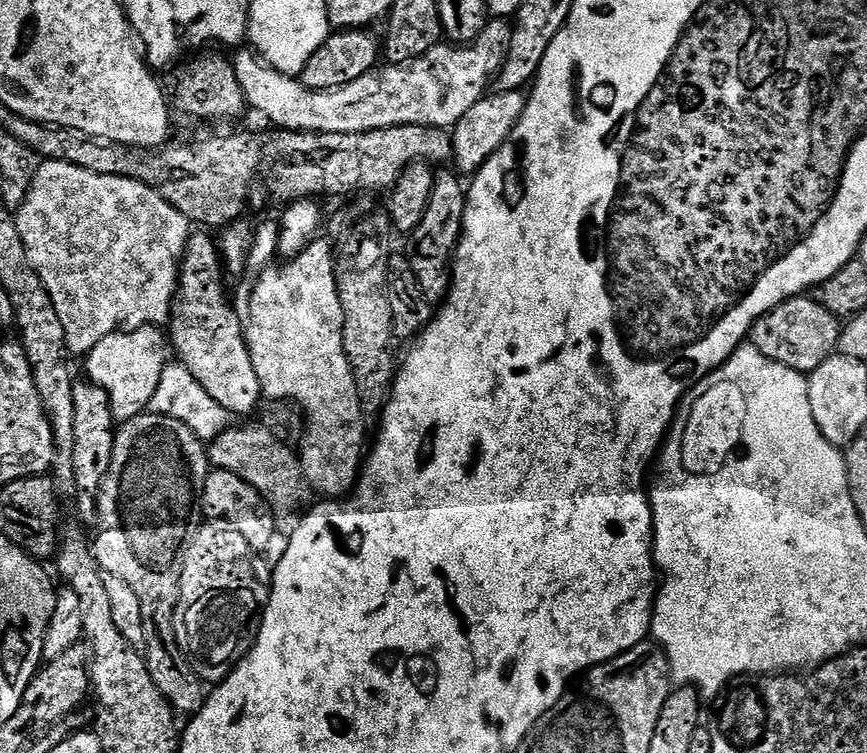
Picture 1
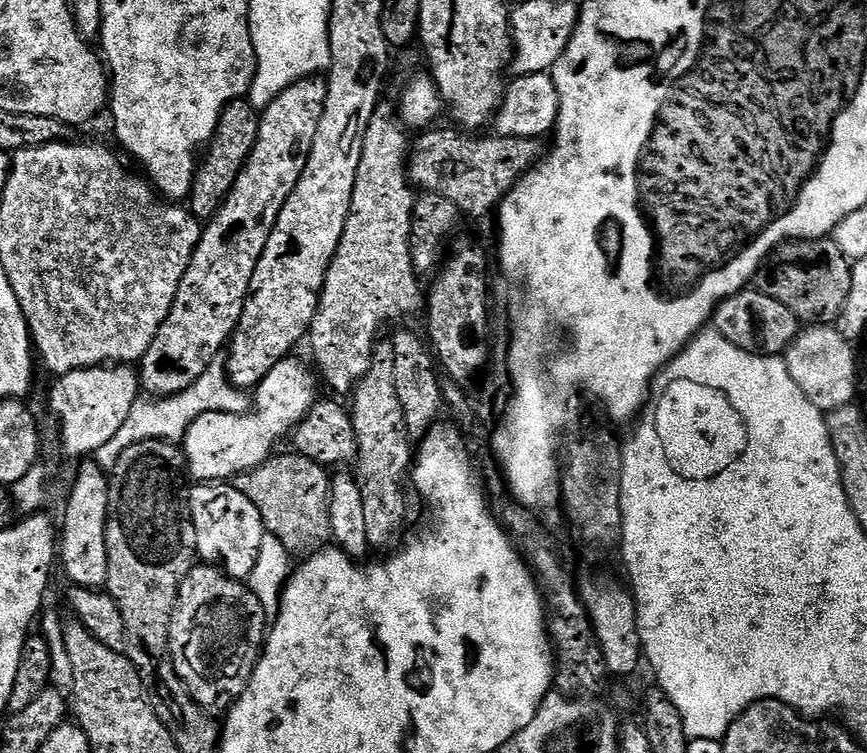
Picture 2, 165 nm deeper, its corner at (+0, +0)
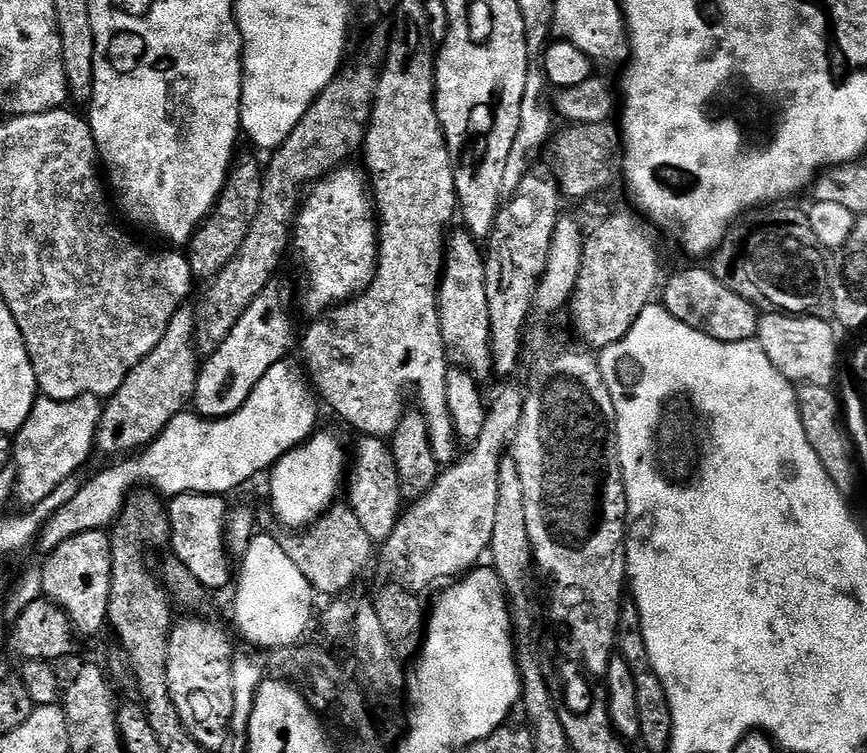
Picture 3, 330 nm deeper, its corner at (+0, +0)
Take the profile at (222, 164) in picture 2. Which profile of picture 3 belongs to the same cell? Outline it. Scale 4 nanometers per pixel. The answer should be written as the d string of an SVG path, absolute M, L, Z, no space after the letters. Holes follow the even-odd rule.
M243 152L235 157L212 212L196 229L186 246L188 265L193 277L199 281L202 279L203 282L208 282L215 279L231 263L241 249L246 233L250 231L250 222L254 222L254 214L258 214L258 202L262 202L264 168L261 161L259 164L250 153Z

